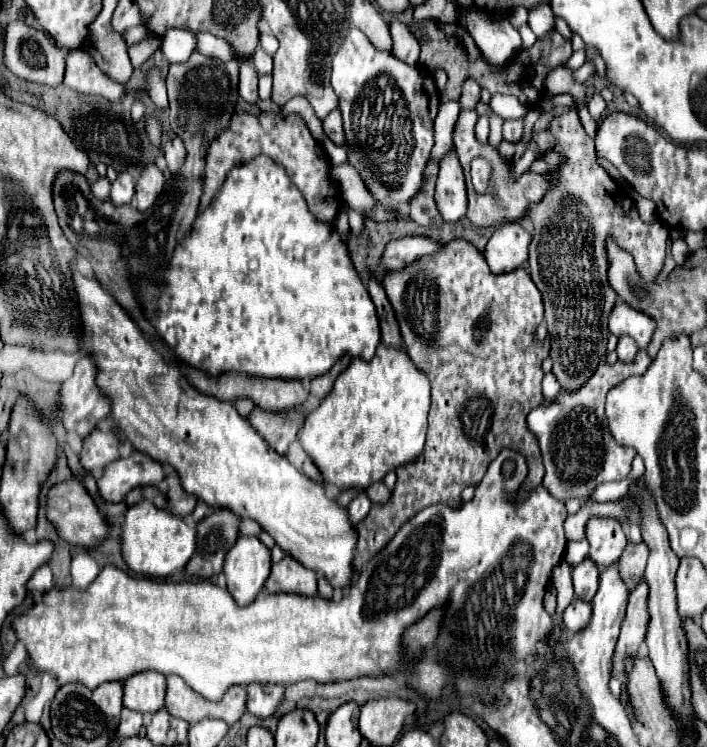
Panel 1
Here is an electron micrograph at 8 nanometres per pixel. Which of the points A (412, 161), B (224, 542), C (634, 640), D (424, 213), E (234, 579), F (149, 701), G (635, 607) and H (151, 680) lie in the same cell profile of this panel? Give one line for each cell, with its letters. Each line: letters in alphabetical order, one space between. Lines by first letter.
A
B
C G
D
E
F H

